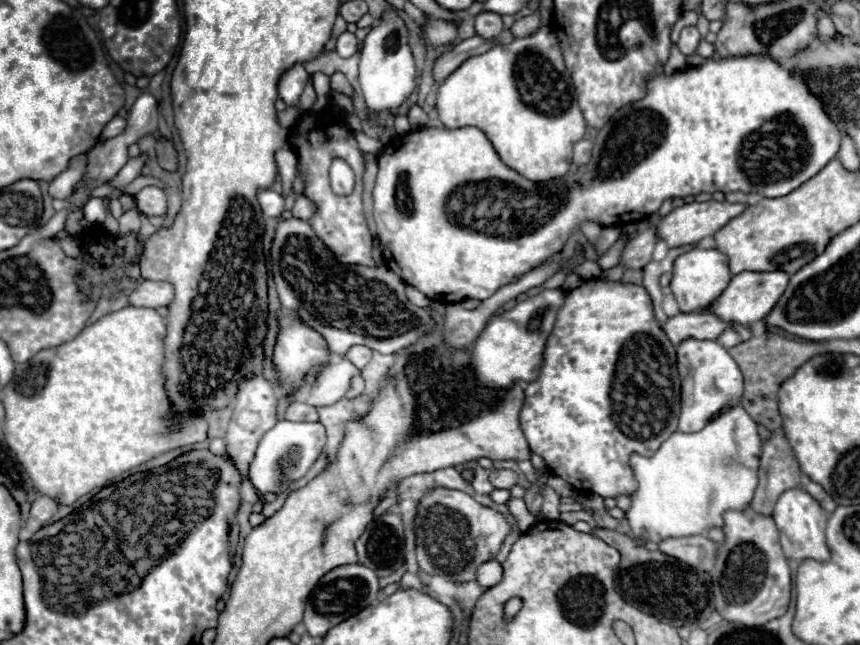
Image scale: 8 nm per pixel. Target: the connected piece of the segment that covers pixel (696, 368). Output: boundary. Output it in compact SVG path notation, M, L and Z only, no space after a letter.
M688 338L678 344L678 374L682 378L682 414L680 414L680 430L682 432L696 432L702 430L708 420L724 412L724 408L732 408L742 398L742 372L734 358L728 354L728 350L718 344L716 340L694 340Z

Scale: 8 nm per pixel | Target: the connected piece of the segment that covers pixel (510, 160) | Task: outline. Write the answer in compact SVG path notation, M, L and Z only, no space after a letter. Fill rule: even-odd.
M542 26L526 38L514 38L506 46L472 56L454 70L438 88L438 118L446 128L480 128L500 158L528 180L560 178L570 168L572 146L586 134L576 88L568 80L558 38L548 26Z

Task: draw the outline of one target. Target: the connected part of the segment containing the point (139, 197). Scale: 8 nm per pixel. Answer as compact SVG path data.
M146 186L146 188L142 188L134 198L136 198L138 210L140 210L144 216L166 216L168 198L166 198L166 194L164 194L162 188Z

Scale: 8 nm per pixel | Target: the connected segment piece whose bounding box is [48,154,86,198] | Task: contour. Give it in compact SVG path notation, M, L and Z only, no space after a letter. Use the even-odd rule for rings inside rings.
M86 154L74 156L70 160L70 166L50 182L50 190L48 190L50 196L52 198L68 198L74 184L82 178L84 170L86 170Z

